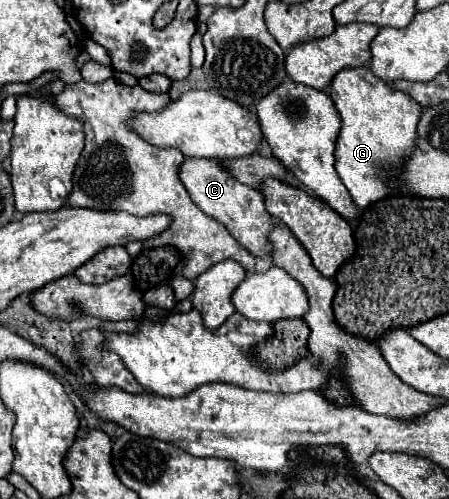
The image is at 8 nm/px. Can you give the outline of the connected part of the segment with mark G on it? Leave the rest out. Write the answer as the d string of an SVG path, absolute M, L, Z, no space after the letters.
M369 66L341 70L329 86L329 96L341 116L341 132L335 150L337 174L353 202L359 208L367 208L375 200L395 194L397 186L387 182L387 178L397 176L417 148L421 106L411 100L411 96L397 92L379 80Z

